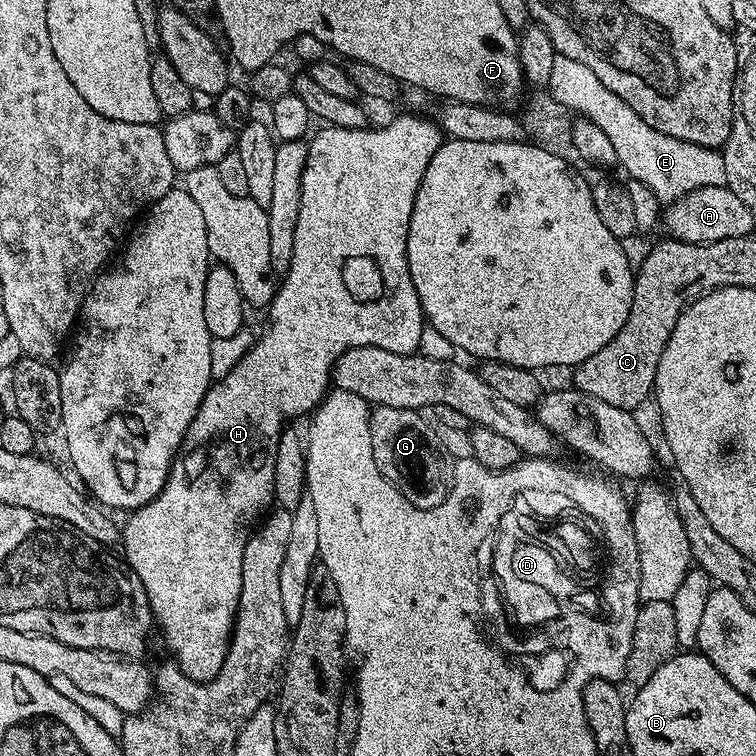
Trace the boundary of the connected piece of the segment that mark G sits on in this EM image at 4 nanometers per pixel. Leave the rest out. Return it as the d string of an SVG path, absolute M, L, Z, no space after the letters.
M373 407L368 417L372 457L380 473L402 493L406 502L416 508L437 508L452 488L454 460L448 457L440 441L441 433L420 416L423 415L415 408Z

